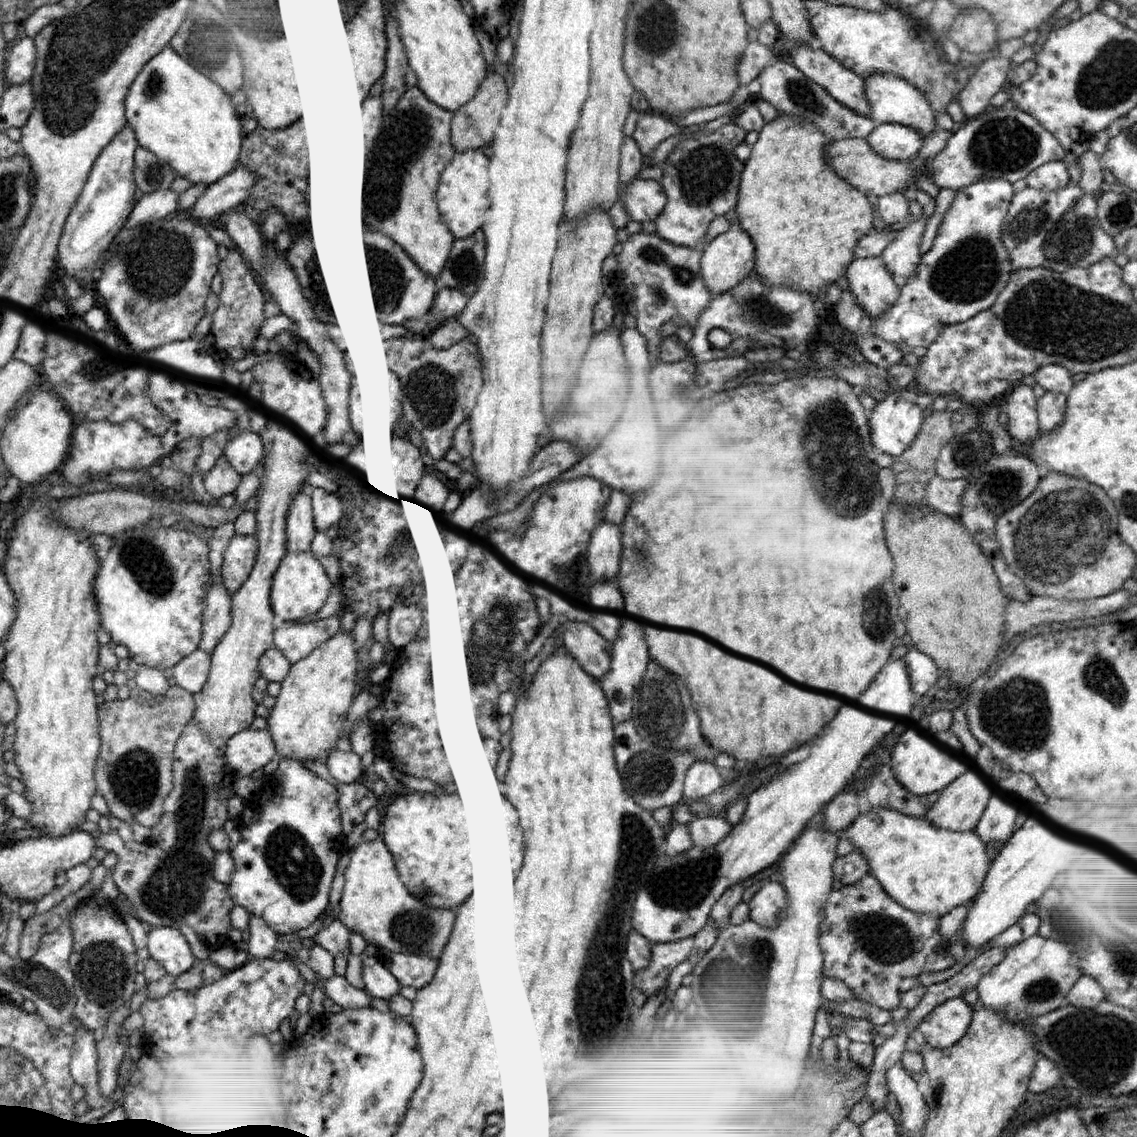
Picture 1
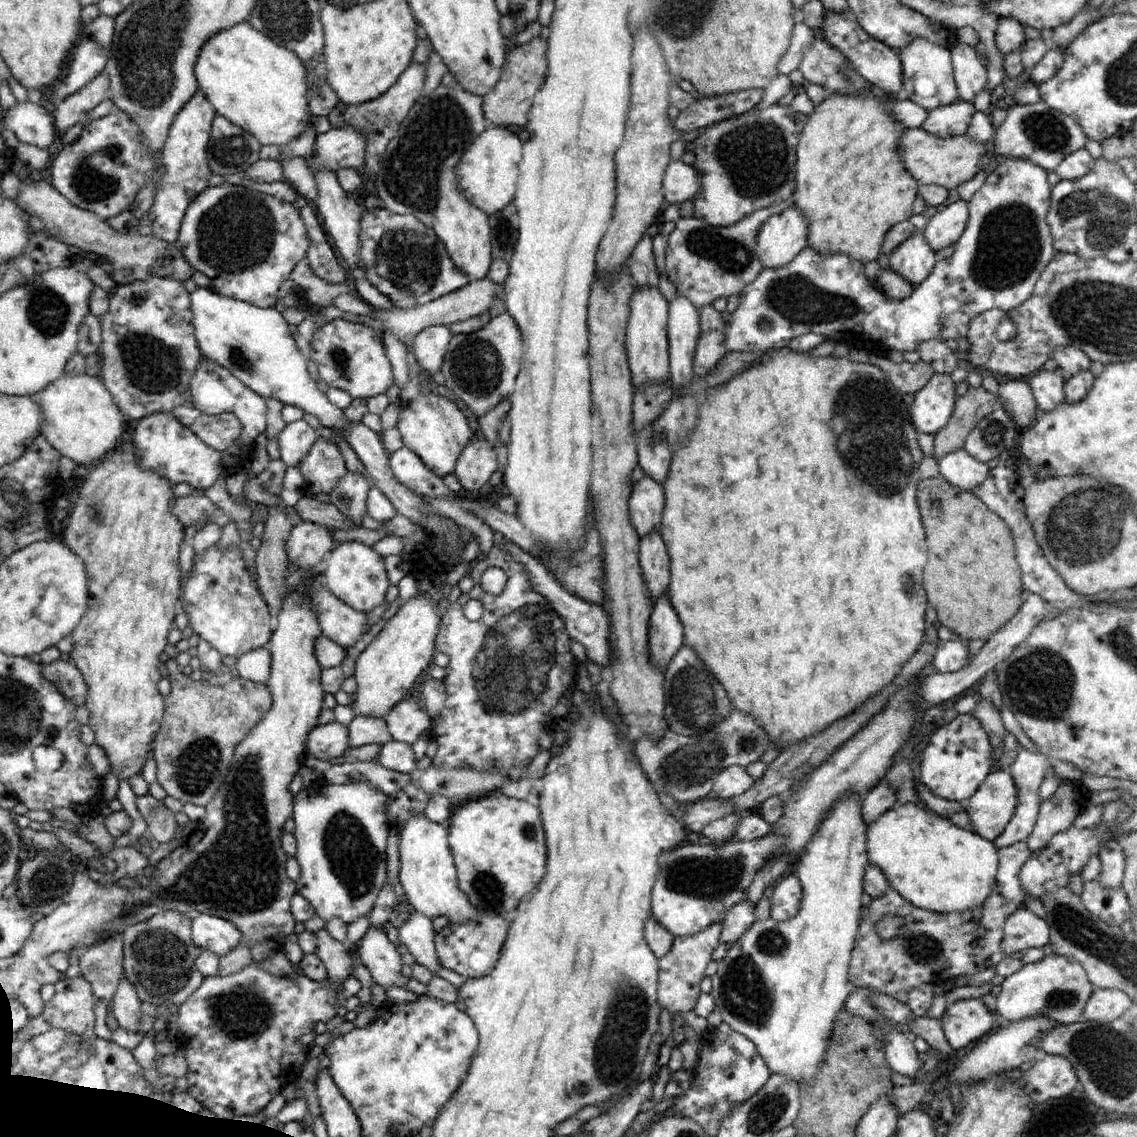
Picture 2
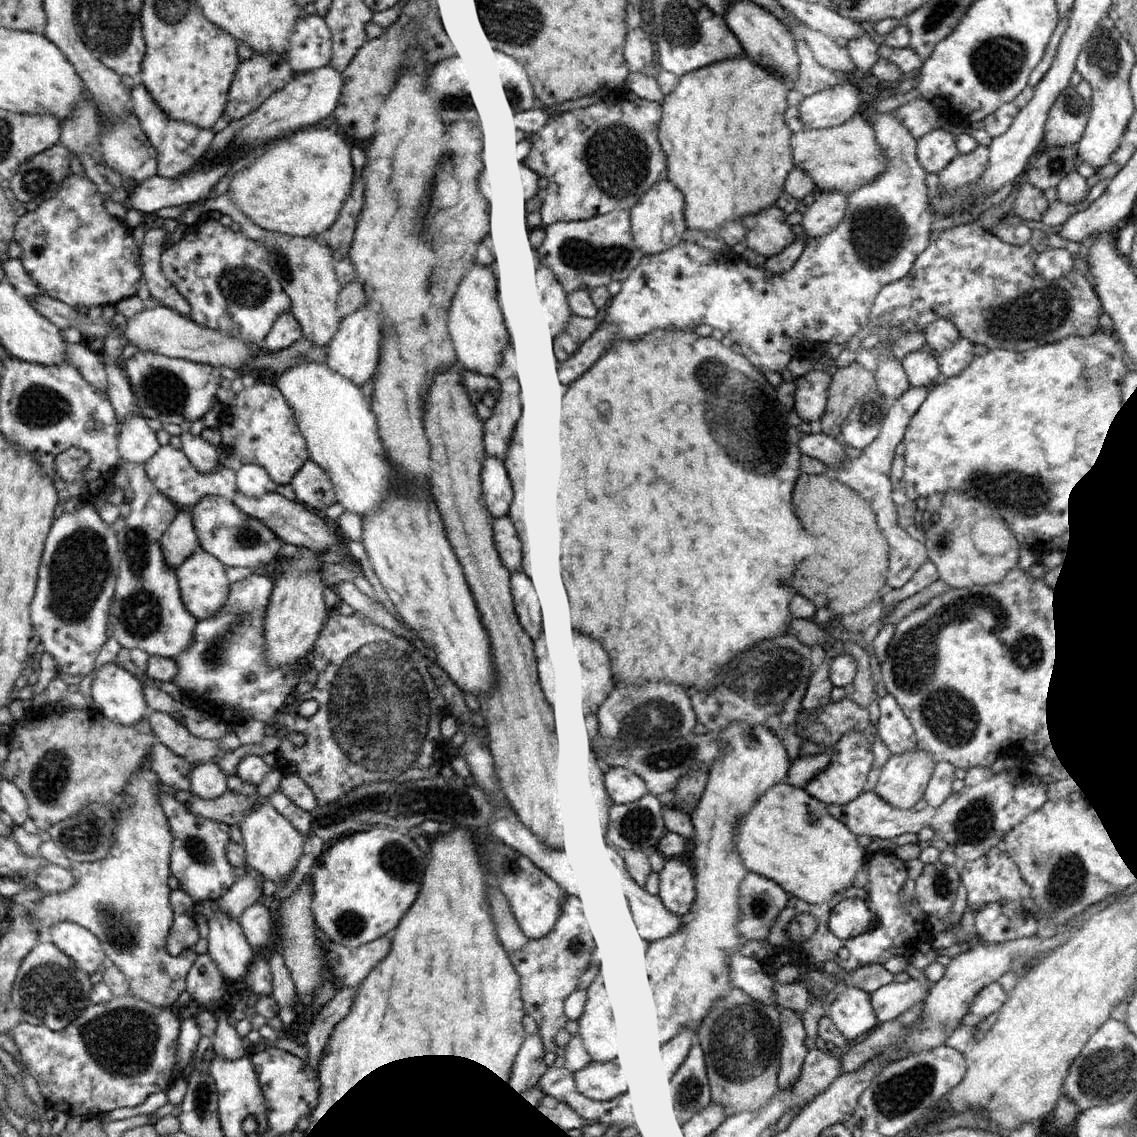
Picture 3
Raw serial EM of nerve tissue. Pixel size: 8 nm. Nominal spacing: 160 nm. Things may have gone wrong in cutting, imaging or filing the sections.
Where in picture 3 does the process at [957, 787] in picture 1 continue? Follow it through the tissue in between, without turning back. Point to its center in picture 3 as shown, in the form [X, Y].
[902, 782]

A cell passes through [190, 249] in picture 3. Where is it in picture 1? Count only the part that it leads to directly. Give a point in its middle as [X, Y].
[384, 283]

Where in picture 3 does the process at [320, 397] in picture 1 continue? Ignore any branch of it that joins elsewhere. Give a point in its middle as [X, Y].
[174, 390]

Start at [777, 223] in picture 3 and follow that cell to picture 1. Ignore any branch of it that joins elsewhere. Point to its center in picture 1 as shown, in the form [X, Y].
[870, 280]

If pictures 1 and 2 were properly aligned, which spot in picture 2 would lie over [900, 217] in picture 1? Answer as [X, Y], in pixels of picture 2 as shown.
[942, 207]

